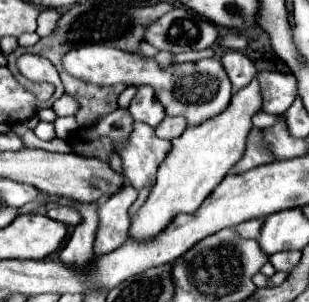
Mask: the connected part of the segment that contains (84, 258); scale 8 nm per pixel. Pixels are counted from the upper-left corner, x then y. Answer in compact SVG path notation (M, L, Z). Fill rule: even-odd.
M42 193L45 201L54 203L64 203L70 205L74 209L80 211L82 221L80 225L74 227L68 243L64 245L64 249L60 251L60 259L66 265L72 267L88 267L90 261L94 259L94 237L96 237L96 229L98 229L98 203L80 203L80 201L72 201L66 197L52 197L50 193Z

